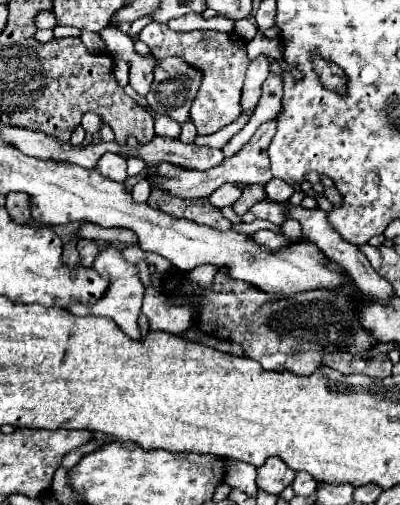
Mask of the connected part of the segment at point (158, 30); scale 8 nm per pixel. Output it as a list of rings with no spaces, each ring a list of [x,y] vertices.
[[[148,23],[140,31],[138,39],[146,43],[150,47],[150,53],[158,59],[180,55],[188,63],[204,71],[198,97],[194,99],[192,109],[190,109],[190,117],[192,117],[192,123],[196,125],[198,135],[216,133],[218,129],[222,129],[224,125],[240,117],[240,93],[242,93],[246,69],[250,65],[244,43],[234,43],[226,33],[218,33],[218,31],[178,33],[178,31],[168,29],[168,25],[156,25],[156,23]]]

